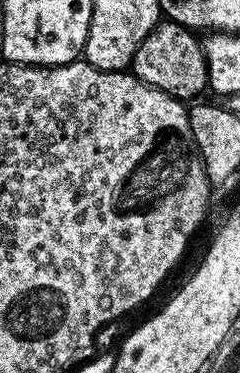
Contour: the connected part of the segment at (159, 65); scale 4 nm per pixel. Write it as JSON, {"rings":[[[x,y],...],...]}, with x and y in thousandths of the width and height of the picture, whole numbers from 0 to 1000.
{"rings":[[[704,56],[663,59],[642,83],[600,99],[583,131],[567,131],[558,145],[550,198],[583,217],[763,271],[821,268],[838,257],[825,252],[842,241],[854,247],[875,220],[858,139],[829,97],[746,62]]]}

